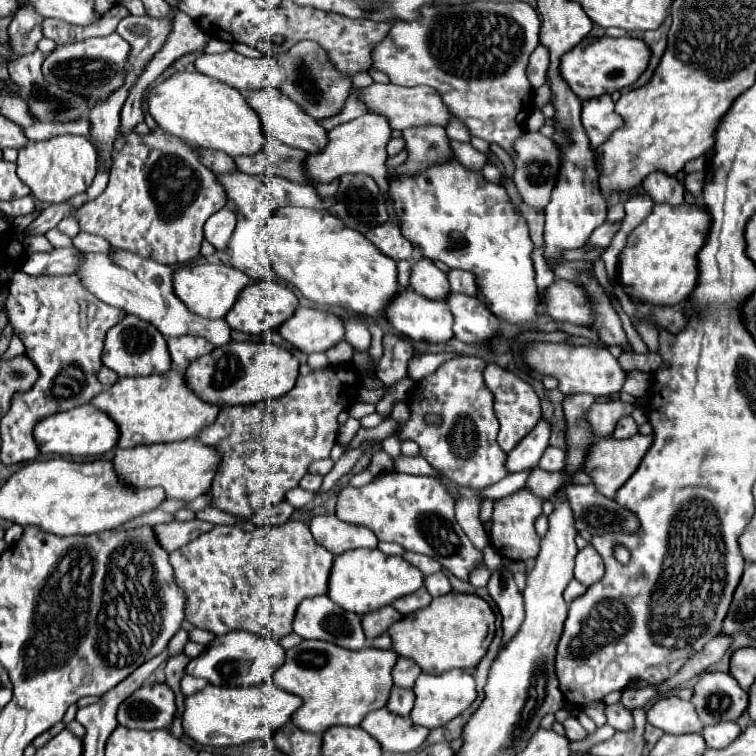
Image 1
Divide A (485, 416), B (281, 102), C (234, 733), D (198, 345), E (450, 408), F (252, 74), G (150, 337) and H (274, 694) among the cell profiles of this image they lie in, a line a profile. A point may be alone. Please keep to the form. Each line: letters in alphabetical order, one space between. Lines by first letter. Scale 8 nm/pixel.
A E
B
C H
D
F
G

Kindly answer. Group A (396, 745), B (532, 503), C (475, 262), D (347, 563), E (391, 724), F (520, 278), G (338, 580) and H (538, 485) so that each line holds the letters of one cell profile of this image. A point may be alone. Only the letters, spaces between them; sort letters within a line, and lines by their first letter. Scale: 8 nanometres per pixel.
A E
B
C F
D G
H

